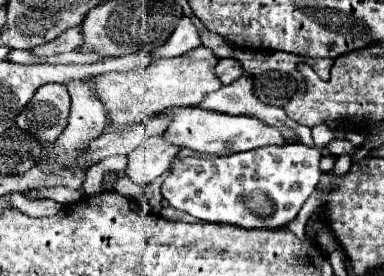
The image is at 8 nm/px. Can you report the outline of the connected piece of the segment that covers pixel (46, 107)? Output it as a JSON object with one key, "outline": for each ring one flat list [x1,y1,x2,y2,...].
{"outline":[[45,84,21,110,17,116,17,126,25,132,31,132,41,142,55,142,65,128,69,106,71,98,65,84]]}

